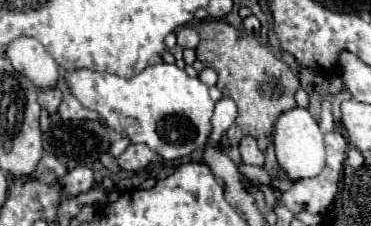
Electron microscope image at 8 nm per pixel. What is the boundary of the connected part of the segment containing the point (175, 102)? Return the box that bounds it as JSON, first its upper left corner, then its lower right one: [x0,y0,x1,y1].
[65,65,215,159]

